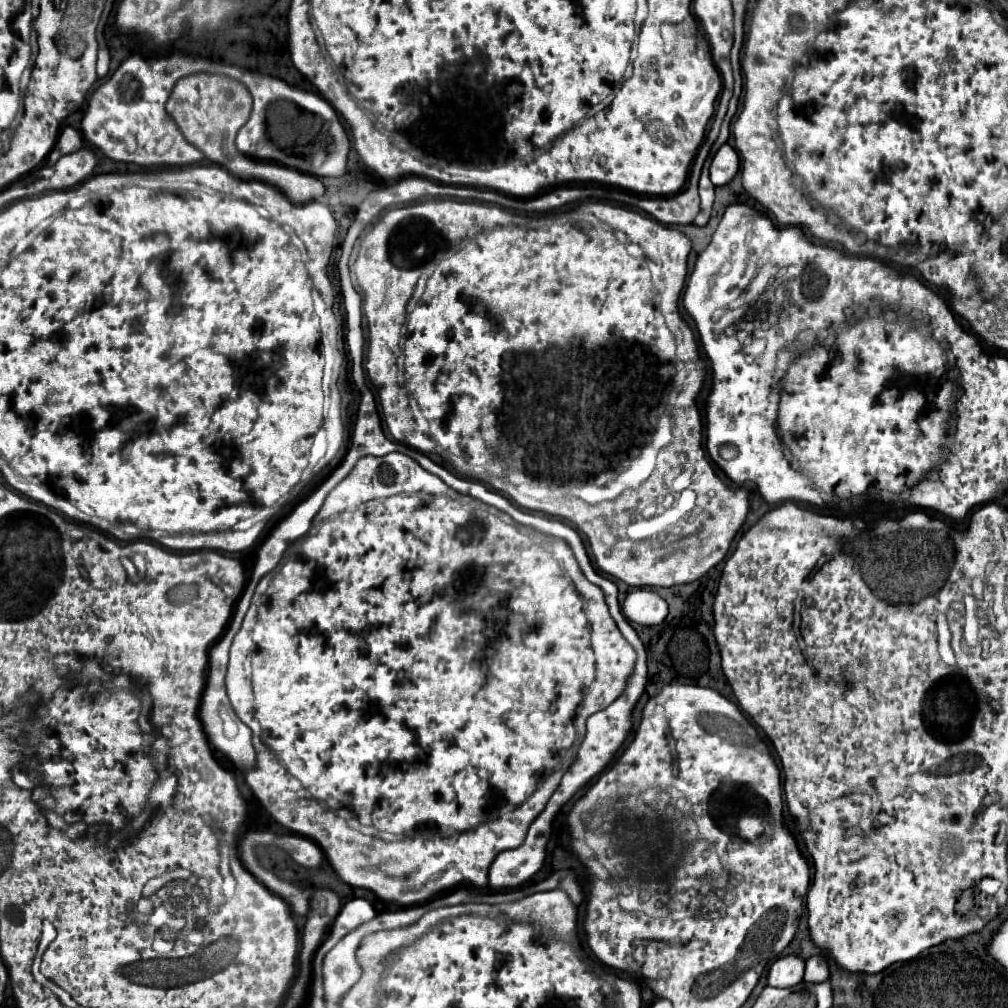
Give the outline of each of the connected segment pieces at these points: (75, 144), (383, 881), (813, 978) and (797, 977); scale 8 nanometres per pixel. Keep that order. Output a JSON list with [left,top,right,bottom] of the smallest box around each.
[[55,126,84,154],[226,492,636,906],[804,956,828,984],[768,956,804,988]]

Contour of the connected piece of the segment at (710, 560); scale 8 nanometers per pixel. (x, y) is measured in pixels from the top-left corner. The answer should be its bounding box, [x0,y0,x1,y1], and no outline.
[348,196,750,588]

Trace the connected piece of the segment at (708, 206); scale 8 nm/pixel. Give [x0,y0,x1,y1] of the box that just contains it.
[694,164,714,226]

